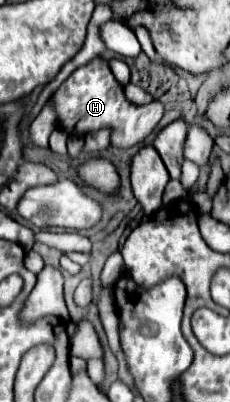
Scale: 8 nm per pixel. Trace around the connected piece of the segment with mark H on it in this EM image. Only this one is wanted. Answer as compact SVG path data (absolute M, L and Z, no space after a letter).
M96 58L86 66L74 70L62 86L50 98L56 114L58 114L58 128L68 132L70 136L86 136L96 130L110 130L110 146L128 150L146 140L146 136L156 128L156 124L164 116L164 104L158 100L150 104L132 104L124 96L124 88L114 78L108 62L104 58Z

